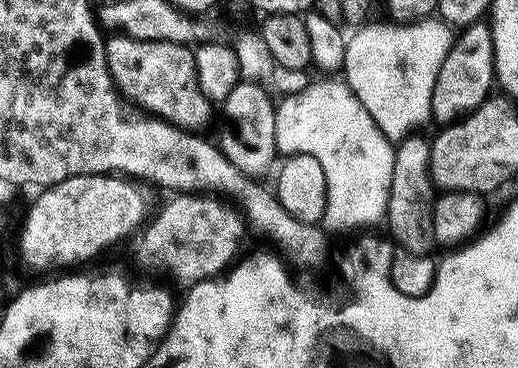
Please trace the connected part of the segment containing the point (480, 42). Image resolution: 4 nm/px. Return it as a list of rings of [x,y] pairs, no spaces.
[[[488,23],[470,24],[462,27],[460,32],[454,39],[450,52],[443,59],[443,66],[440,67],[438,77],[435,78],[434,93],[431,96],[430,117],[434,121],[437,119],[438,125],[441,126],[455,124],[458,120],[476,110],[484,100],[489,99],[491,95],[489,87],[494,87],[495,84],[493,75],[493,43],[491,42],[491,30]]]

